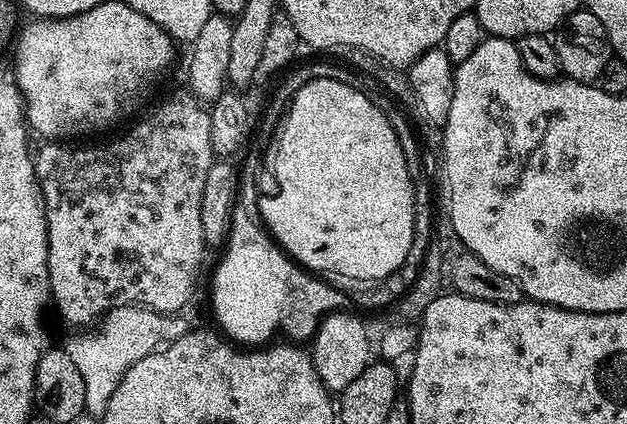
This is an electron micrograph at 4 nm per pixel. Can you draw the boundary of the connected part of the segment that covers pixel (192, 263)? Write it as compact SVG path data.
M182 88L179 94L170 94L163 100L159 106L154 106L150 110L150 115L147 118L142 118L134 127L131 128L130 134L122 134L119 138L114 138L111 142L102 142L99 146L82 146L86 144L78 144L75 150L70 150L66 154L65 145L59 144L54 140L46 140L41 144L42 147L37 147L36 153L33 155L34 159L34 174L38 177L38 187L42 189L42 198L46 202L46 223L48 224L48 276L50 277L50 296L52 299L53 309L58 309L58 314L67 322L68 325L74 326L70 328L90 328L99 320L105 318L109 310L115 310L118 306L146 306L149 310L155 310L161 314L177 314L185 311L186 305L190 302L190 297L194 294L194 289L198 286L198 277L202 274L202 257L206 254L208 243L204 236L204 220L202 219L202 201L204 200L204 180L210 171L210 165L216 161L216 155L212 148L212 124L210 123L209 109L203 103L198 101L195 94L191 94L189 89Z

